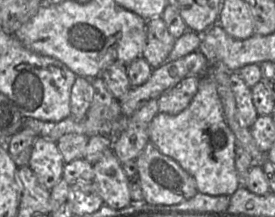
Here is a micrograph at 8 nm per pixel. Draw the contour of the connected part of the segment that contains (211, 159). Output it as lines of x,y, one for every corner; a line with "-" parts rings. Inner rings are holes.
210,75
199,78
198,91
184,111
177,115
159,112
147,132
149,141
161,153
173,158
195,179
198,192
231,196
242,185
235,168
236,136
227,124
218,87

